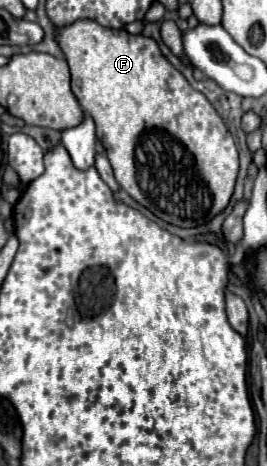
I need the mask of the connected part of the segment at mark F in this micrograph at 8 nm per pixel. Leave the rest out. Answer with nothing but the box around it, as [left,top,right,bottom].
[54,19,238,227]

